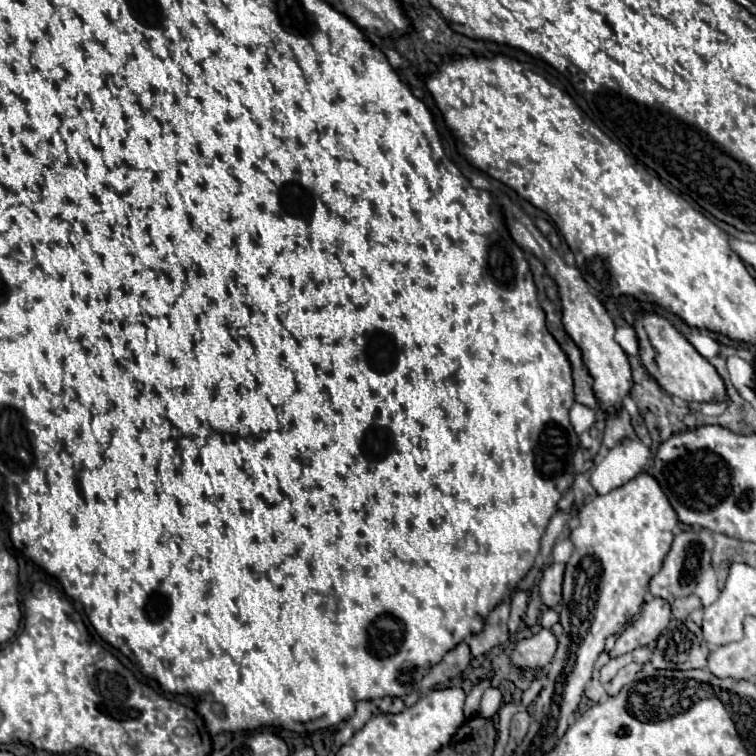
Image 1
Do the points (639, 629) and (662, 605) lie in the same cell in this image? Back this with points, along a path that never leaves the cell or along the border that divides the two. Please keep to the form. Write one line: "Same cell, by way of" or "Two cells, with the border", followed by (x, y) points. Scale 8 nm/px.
Same cell, by way of (647, 616)

